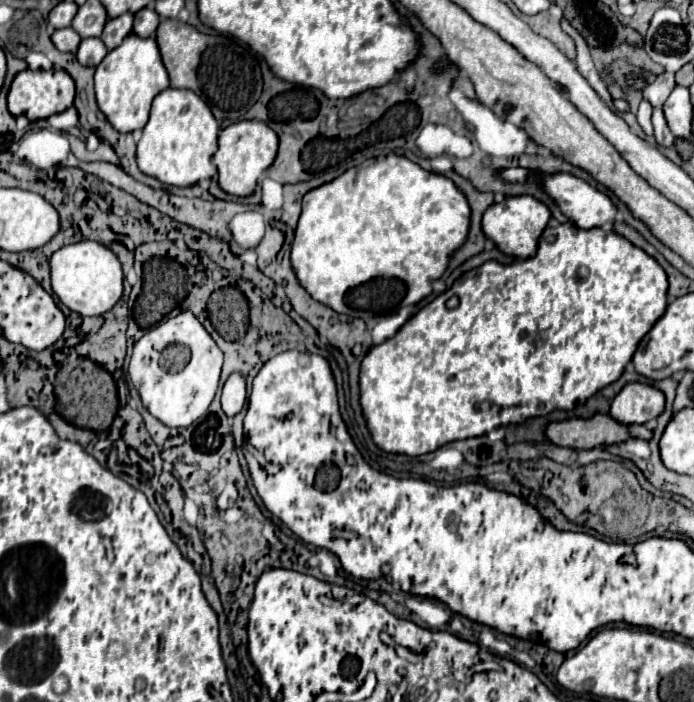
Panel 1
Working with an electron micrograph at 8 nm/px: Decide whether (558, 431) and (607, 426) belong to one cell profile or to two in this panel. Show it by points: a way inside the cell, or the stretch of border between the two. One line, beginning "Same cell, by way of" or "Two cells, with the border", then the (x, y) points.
Same cell, by way of (583, 433)

